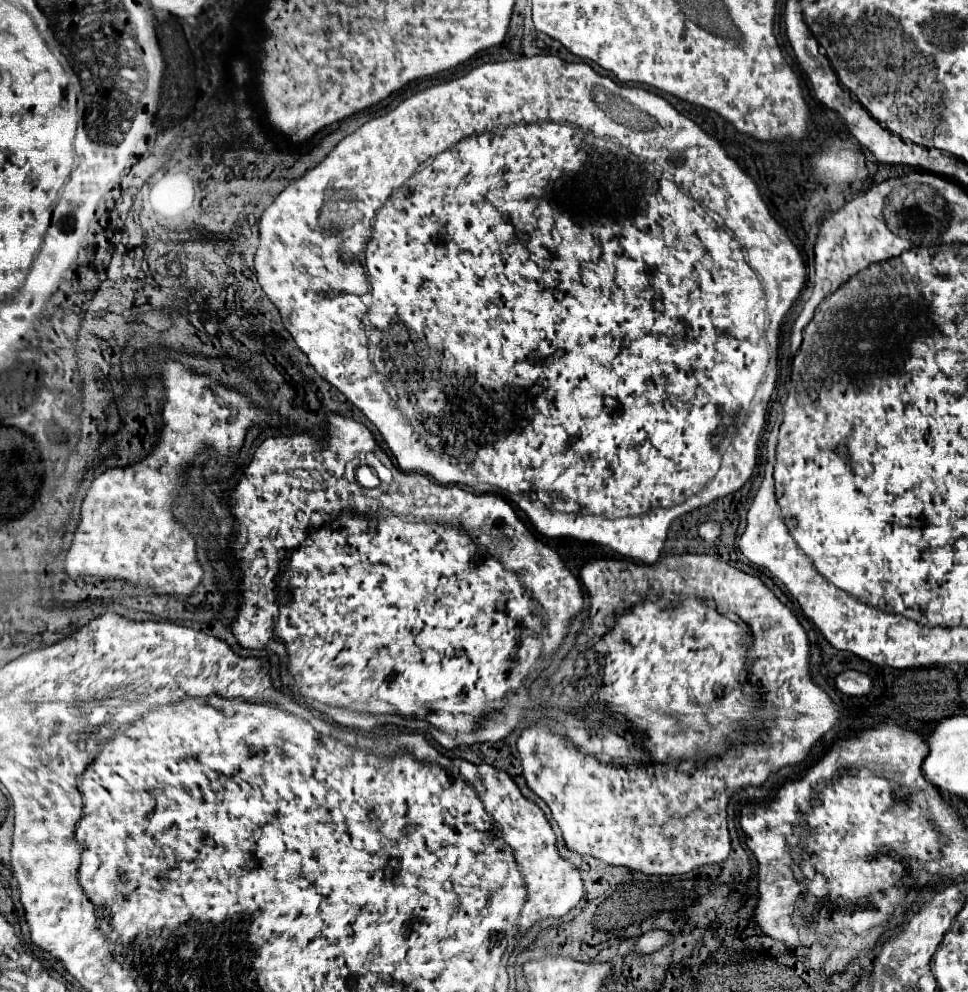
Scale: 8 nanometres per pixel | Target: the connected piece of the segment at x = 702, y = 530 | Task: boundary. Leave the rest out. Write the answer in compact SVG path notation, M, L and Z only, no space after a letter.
M705 522L705 524L699 526L699 536L701 536L705 542L713 542L713 540L719 536L719 532L721 532L721 528L719 528L719 524L715 524L715 522Z

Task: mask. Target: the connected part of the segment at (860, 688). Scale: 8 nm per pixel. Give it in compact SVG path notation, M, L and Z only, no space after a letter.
M845 670L835 676L835 688L847 696L863 696L871 690L871 678L855 670Z

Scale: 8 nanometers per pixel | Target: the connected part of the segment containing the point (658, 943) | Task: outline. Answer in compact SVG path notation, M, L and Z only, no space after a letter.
M647 930L643 936L637 938L637 950L641 954L651 954L665 946L671 940L671 936L665 930Z

